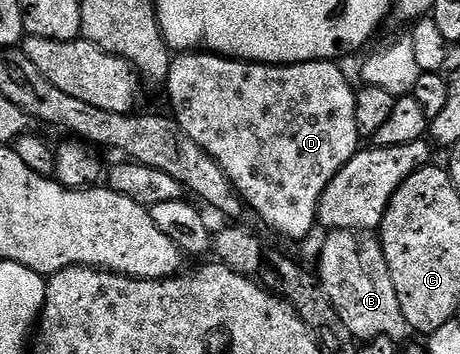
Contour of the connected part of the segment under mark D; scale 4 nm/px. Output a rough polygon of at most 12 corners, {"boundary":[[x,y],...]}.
{"boundary":[[183,51],[175,122],[291,241],[361,149],[333,61]]}

